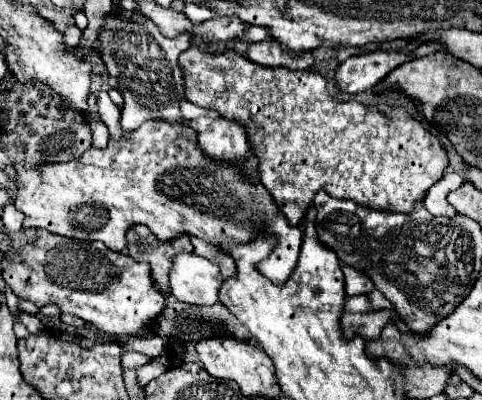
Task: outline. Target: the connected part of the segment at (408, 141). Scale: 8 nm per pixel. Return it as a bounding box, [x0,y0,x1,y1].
[181,45,449,225]

